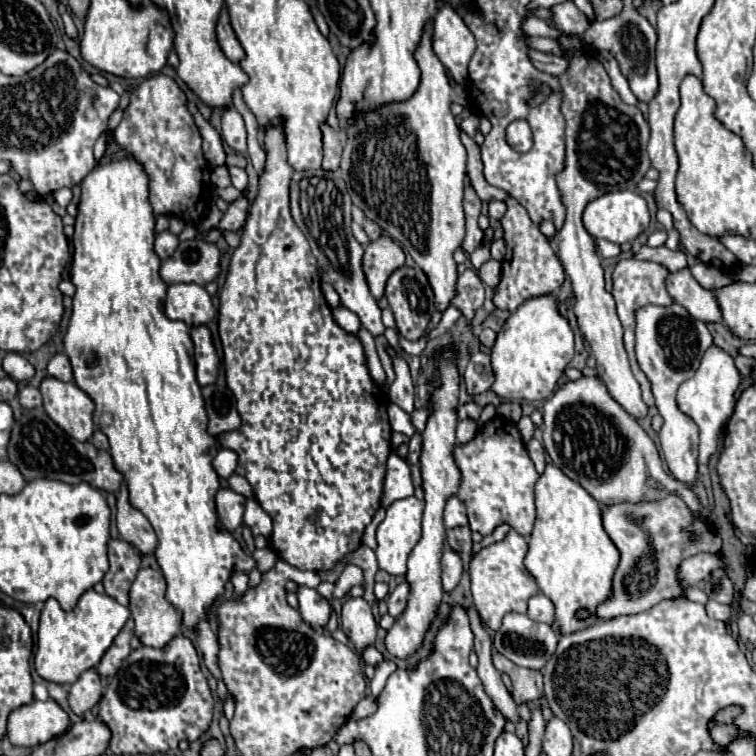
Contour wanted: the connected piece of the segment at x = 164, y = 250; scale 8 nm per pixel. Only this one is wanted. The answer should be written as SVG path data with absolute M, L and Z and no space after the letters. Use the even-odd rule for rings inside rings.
M164 231L164 233L158 233L158 235L156 235L156 239L154 239L154 251L156 251L156 255L158 255L160 259L168 259L168 257L176 251L178 243L180 243L180 241L178 241L176 235Z

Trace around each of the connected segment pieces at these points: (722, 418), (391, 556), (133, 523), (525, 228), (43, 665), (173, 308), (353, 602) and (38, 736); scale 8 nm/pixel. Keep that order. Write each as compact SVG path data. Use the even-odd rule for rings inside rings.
M712 345L704 353L702 363L700 363L698 371L694 373L694 377L688 379L686 383L682 383L682 387L678 389L678 407L686 415L690 415L700 429L700 449L698 449L700 465L706 465L710 455L718 447L720 431L724 429L726 421L730 419L730 415L734 411L734 393L736 393L738 385L740 385L740 373L734 367L734 359L724 349Z
M406 497L406 499L394 501L386 509L386 517L378 525L378 533L376 533L376 539L378 539L378 549L376 549L378 567L384 569L386 573L390 573L390 575L406 575L406 561L410 557L410 551L414 549L414 545L420 539L422 511L424 511L424 501L420 501L416 497Z
M122 483L118 495L116 495L116 525L120 531L120 537L128 543L132 543L140 553L152 553L156 547L156 533L150 527L148 519L130 507L128 503L128 489L126 483Z
M506 199L506 205L508 209L500 223L504 229L504 241L508 251L506 259L502 261L502 281L498 285L498 293L494 295L494 305L504 311L516 311L522 303L526 303L526 299L560 291L564 285L564 269L548 237L530 219L528 211L514 199Z
M88 589L70 613L64 613L56 599L48 599L40 615L38 649L34 655L36 673L52 683L60 685L76 683L86 669L92 669L100 663L102 655L108 651L114 637L122 631L128 619L130 619L128 607L110 599L106 593L96 593L94 589Z
M178 283L168 287L166 315L184 321L188 327L196 327L214 317L214 307L204 287L196 283Z
M362 597L346 599L340 613L340 627L354 643L358 653L364 653L364 649L376 641L376 621L372 617L370 605Z
M32 701L14 709L8 717L8 741L14 747L36 747L70 727L68 715L52 701Z

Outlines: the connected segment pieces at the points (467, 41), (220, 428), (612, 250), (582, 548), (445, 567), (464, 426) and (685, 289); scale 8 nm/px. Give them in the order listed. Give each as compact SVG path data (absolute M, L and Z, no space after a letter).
M444 3L434 17L432 47L456 83L468 79L468 63L476 49L474 35L454 5Z
M206 385L202 387L208 413L208 433L218 437L226 431L234 431L242 425L242 419L236 409L236 399L228 387Z
M598 239L596 245L598 245L598 253L600 253L600 257L618 257L618 255L622 253L620 245L610 243L610 241L606 241L606 239Z
M552 463L546 465L546 471L536 483L536 513L524 565L536 579L540 591L550 597L556 607L552 623L554 633L566 635L580 631L598 619L578 623L578 609L590 607L590 611L594 611L598 603L610 599L610 583L620 561L620 553L602 527L600 503Z
M444 547L442 549L442 585L444 585L444 591L452 591L458 585L460 575L462 575L460 557L450 547Z
M460 421L456 429L456 443L466 445L476 435L476 421Z
M688 267L676 273L668 273L666 291L674 299L674 303L682 305L694 319L704 323L722 321L722 313L712 291L700 287Z

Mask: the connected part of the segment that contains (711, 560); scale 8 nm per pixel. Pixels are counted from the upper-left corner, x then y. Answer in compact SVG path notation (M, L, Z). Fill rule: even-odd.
M698 553L690 559L686 559L680 569L678 569L678 583L682 587L692 587L698 585L702 579L706 579L714 569L722 567L720 555L710 555L710 553Z

